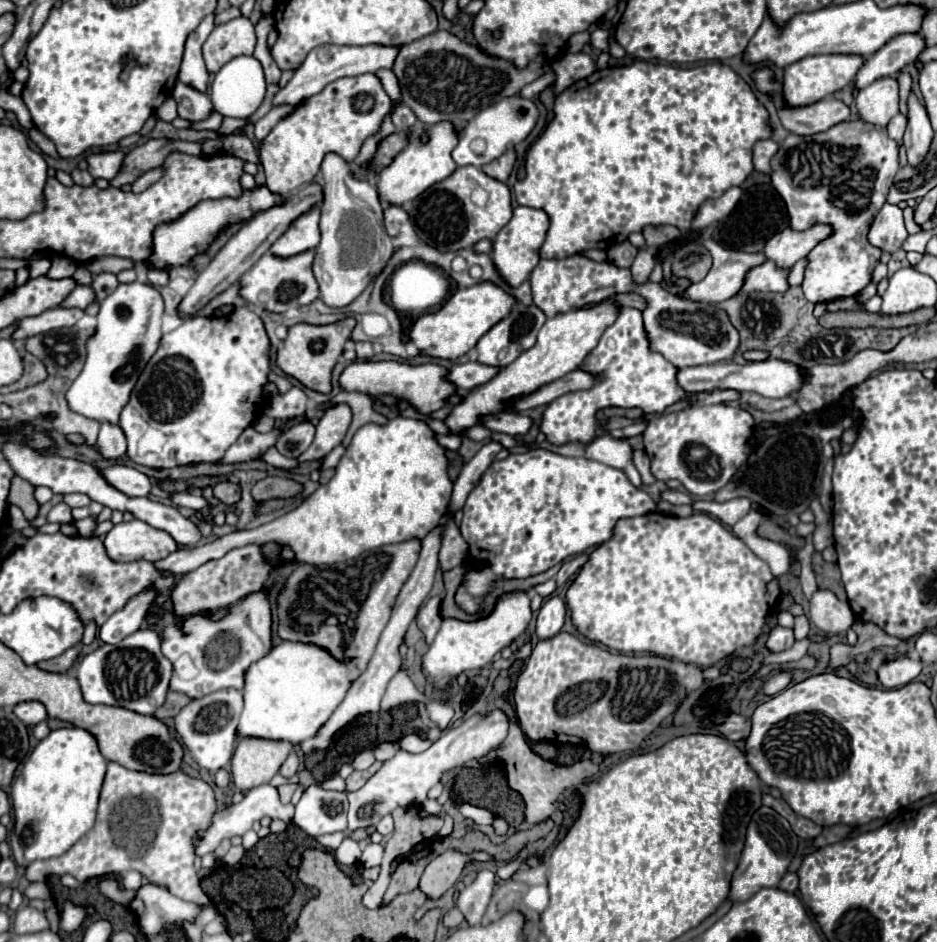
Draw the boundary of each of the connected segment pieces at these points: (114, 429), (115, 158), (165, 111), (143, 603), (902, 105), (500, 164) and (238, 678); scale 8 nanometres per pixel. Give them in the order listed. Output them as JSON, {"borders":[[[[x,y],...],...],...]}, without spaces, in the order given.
{"borders":[[[[103,424],[101,430],[99,430],[99,436],[97,436],[97,444],[95,444],[95,450],[107,458],[107,460],[117,460],[125,454],[127,450],[127,442],[125,442],[125,436],[123,436],[123,430],[119,426],[111,426],[111,424]]],[[[115,150],[115,152],[97,152],[97,154],[89,154],[87,156],[87,164],[89,164],[89,174],[93,178],[105,178],[111,180],[123,162],[125,154]]],[[[169,96],[161,106],[159,106],[159,110],[155,112],[155,116],[159,118],[159,120],[163,120],[163,122],[173,122],[179,114],[177,114],[177,106],[175,106],[175,100]]],[[[143,590],[143,594],[135,594],[135,598],[131,598],[131,602],[127,602],[127,606],[123,610],[115,612],[99,628],[99,638],[105,644],[117,644],[125,636],[139,630],[153,600],[155,600],[155,590]]],[[[900,72],[897,81],[899,84],[899,109],[903,115],[907,115],[907,100],[911,92],[912,77],[906,72]]],[[[507,150],[507,154],[503,154],[503,158],[497,158],[495,162],[489,162],[483,166],[483,172],[495,180],[501,180],[505,182],[513,170],[513,164],[515,164],[515,150]]],[[[259,590],[259,594],[247,594],[243,602],[235,602],[227,608],[227,614],[219,620],[203,618],[195,614],[183,620],[183,626],[169,622],[163,626],[161,650],[173,664],[173,678],[169,690],[183,692],[191,698],[203,698],[221,688],[243,690],[245,674],[253,662],[269,654],[271,644],[271,602],[269,592]]]]}

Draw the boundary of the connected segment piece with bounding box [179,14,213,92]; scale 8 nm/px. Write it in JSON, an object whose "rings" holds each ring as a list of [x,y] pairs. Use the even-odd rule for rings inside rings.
{"rings":[[[213,14],[205,16],[203,22],[189,34],[189,38],[185,42],[185,54],[183,54],[181,70],[179,70],[179,80],[197,88],[199,92],[207,90],[209,72],[205,70],[201,46],[207,40],[207,36],[211,34],[211,30],[213,30]]]}

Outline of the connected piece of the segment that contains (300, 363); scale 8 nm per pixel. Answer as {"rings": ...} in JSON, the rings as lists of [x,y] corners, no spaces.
{"rings":[[[343,318],[333,324],[313,326],[313,324],[295,324],[289,328],[287,338],[283,340],[283,346],[277,350],[277,366],[297,378],[303,386],[315,390],[315,392],[331,392],[331,370],[337,362],[337,358],[343,352],[345,342],[349,340],[349,334],[355,326],[355,318]]]}

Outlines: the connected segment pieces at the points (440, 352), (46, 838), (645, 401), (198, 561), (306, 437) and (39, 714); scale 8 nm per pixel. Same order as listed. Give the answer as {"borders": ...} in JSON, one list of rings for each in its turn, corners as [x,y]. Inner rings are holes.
{"borders":[[[[481,282],[469,288],[459,288],[443,302],[443,306],[437,312],[429,312],[411,324],[409,340],[425,356],[457,360],[463,354],[467,354],[491,326],[503,320],[515,304],[517,302],[513,296],[509,296],[505,290],[497,288],[491,282]]],[[[69,726],[69,728],[57,728],[51,730],[47,738],[43,738],[35,750],[24,760],[13,786],[11,786],[11,802],[13,802],[13,814],[15,814],[15,834],[23,838],[23,830],[31,826],[33,840],[31,844],[23,844],[27,862],[33,860],[47,860],[65,854],[95,822],[95,810],[97,800],[101,792],[101,784],[107,772],[107,760],[99,752],[99,746],[95,742],[95,736],[83,728]]],[[[633,308],[619,310],[619,318],[613,326],[605,330],[599,344],[591,350],[591,354],[581,364],[583,370],[593,374],[603,374],[603,382],[595,384],[589,390],[569,392],[557,400],[553,400],[541,422],[541,430],[545,432],[551,444],[565,442],[589,442],[595,436],[595,412],[605,406],[623,406],[623,408],[641,408],[643,412],[661,412],[683,396],[689,396],[675,382],[677,368],[669,364],[661,354],[649,350],[647,336],[643,330],[641,312]]],[[[401,416],[391,418],[385,426],[365,424],[353,436],[345,456],[335,468],[335,476],[295,510],[255,530],[233,532],[193,550],[177,550],[153,564],[157,570],[187,574],[237,546],[277,542],[287,546],[297,562],[331,566],[383,544],[425,538],[445,514],[453,488],[447,476],[445,448],[441,448],[433,436],[433,430],[423,420]]],[[[301,420],[301,422],[295,422],[289,430],[285,430],[285,432],[277,438],[275,448],[277,448],[283,456],[297,458],[301,452],[305,452],[305,450],[309,448],[309,444],[313,442],[313,436],[315,436],[315,426],[313,426],[313,422]]],[[[21,702],[21,704],[17,704],[13,708],[13,712],[27,726],[35,726],[35,724],[47,720],[47,710],[45,710],[45,706],[41,702]]]]}

